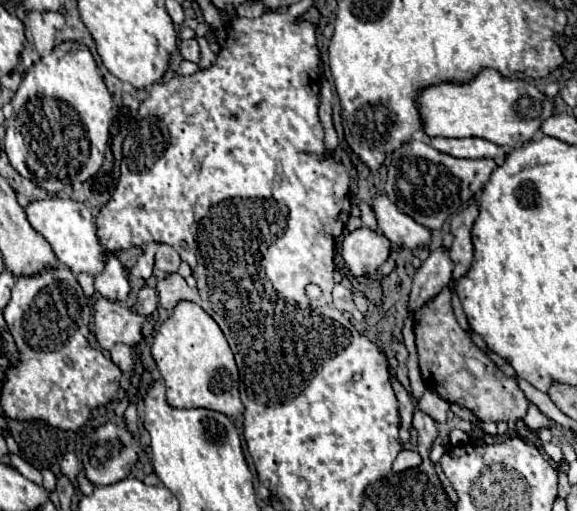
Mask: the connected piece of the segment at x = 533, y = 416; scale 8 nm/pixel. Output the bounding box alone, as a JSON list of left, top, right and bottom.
[523,403,551,429]

